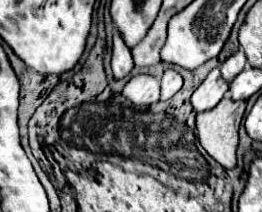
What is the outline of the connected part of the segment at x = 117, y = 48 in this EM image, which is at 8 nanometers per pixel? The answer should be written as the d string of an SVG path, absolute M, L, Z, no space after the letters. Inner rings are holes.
M118 32L112 38L112 62L110 62L110 66L112 66L112 74L114 74L116 80L128 76L130 70L134 68L130 48L124 46L124 40L122 40L122 36Z

